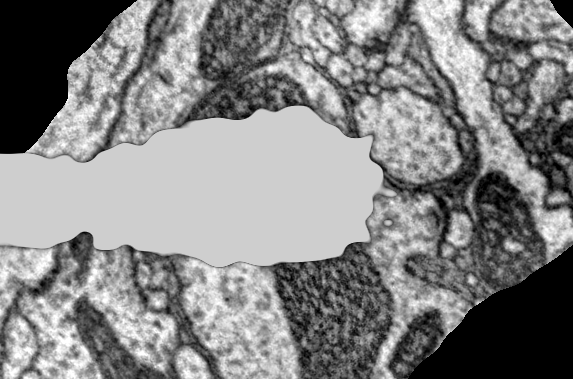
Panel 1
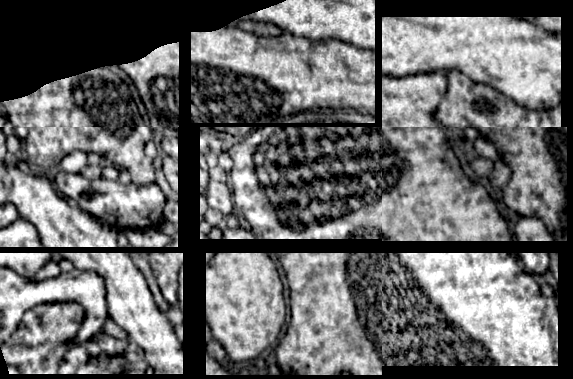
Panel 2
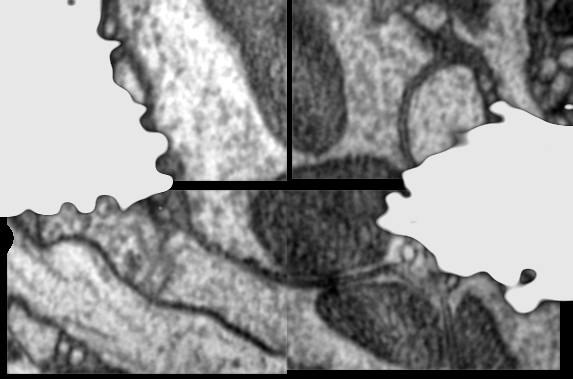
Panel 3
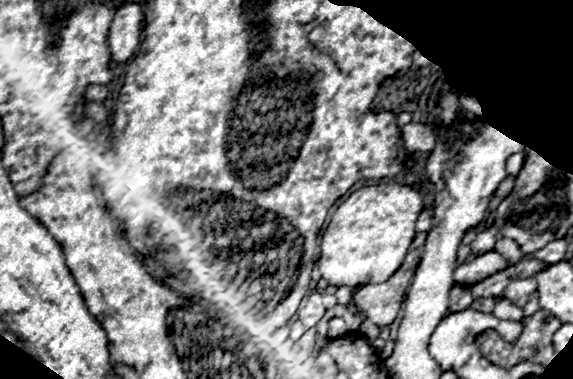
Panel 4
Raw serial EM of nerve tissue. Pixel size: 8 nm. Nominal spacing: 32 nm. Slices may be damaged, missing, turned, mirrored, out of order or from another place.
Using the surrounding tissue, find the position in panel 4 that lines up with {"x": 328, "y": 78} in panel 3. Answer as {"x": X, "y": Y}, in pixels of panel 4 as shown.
{"x": 296, "y": 132}

